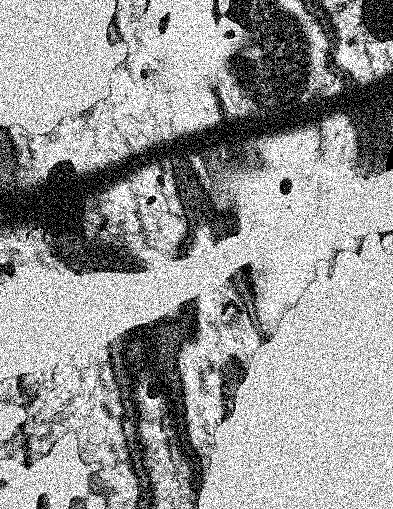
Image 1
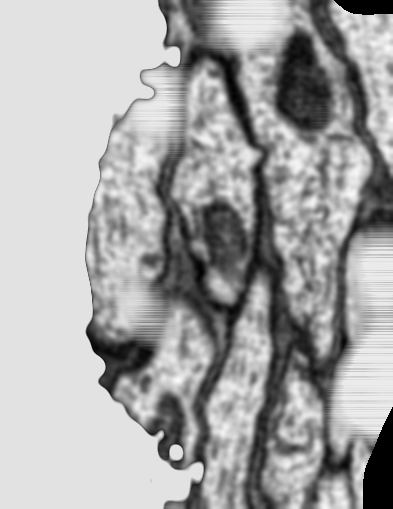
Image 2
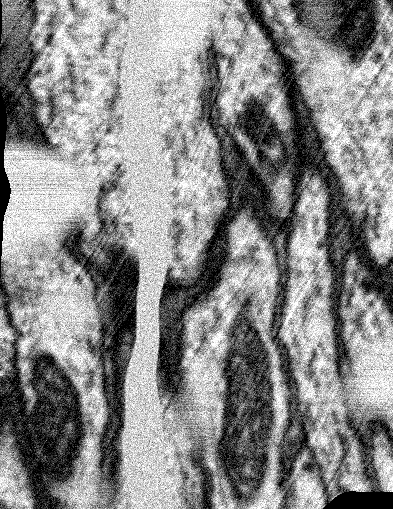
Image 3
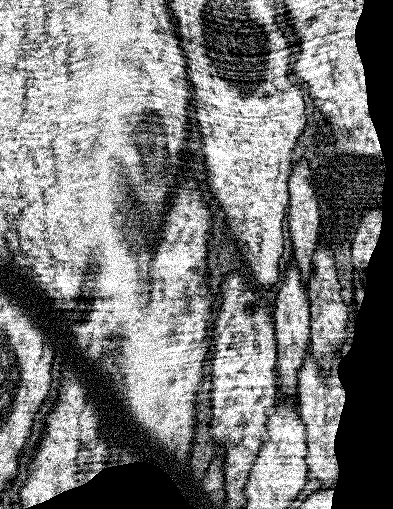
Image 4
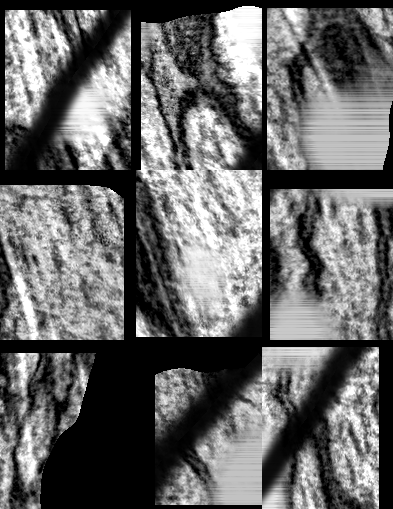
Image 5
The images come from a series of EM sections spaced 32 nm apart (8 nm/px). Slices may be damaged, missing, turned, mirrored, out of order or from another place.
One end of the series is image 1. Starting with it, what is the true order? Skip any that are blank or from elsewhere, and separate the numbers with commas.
1, 4, 3, 2, 5

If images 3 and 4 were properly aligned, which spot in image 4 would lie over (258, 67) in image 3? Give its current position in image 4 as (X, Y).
(168, 83)

